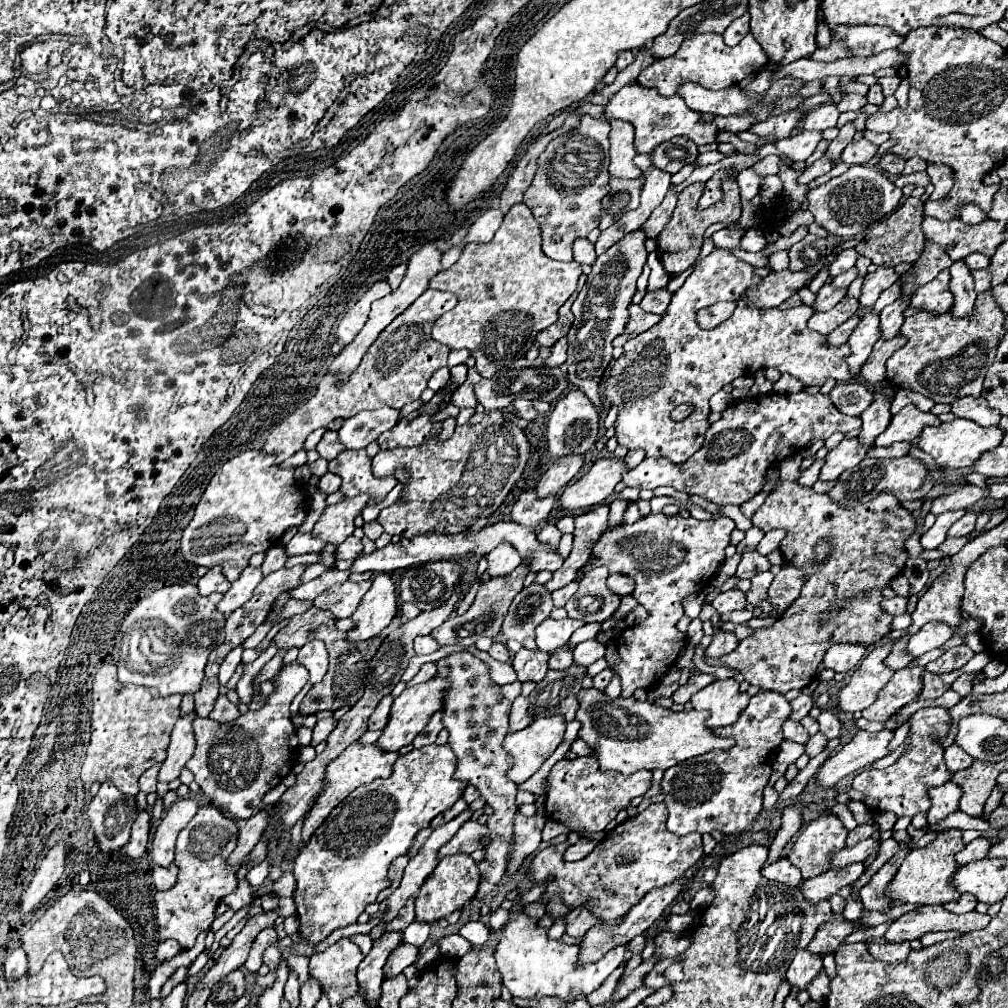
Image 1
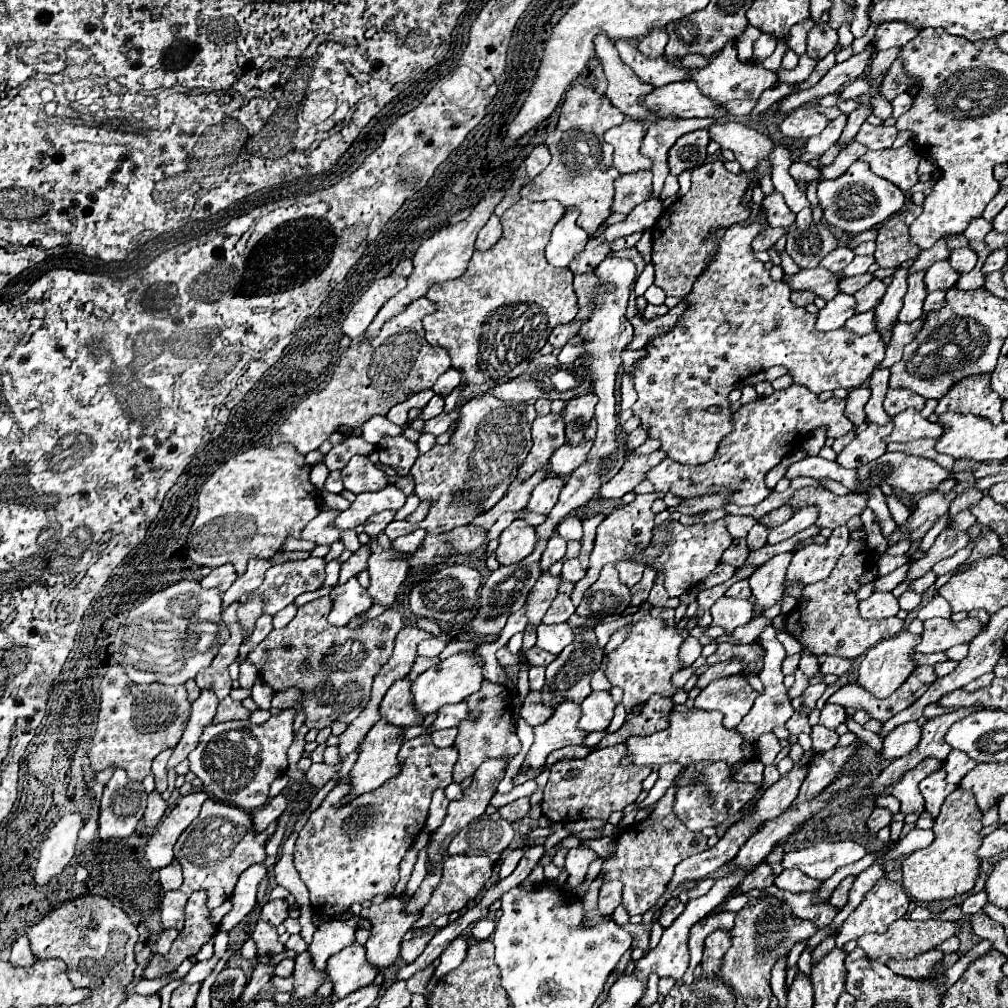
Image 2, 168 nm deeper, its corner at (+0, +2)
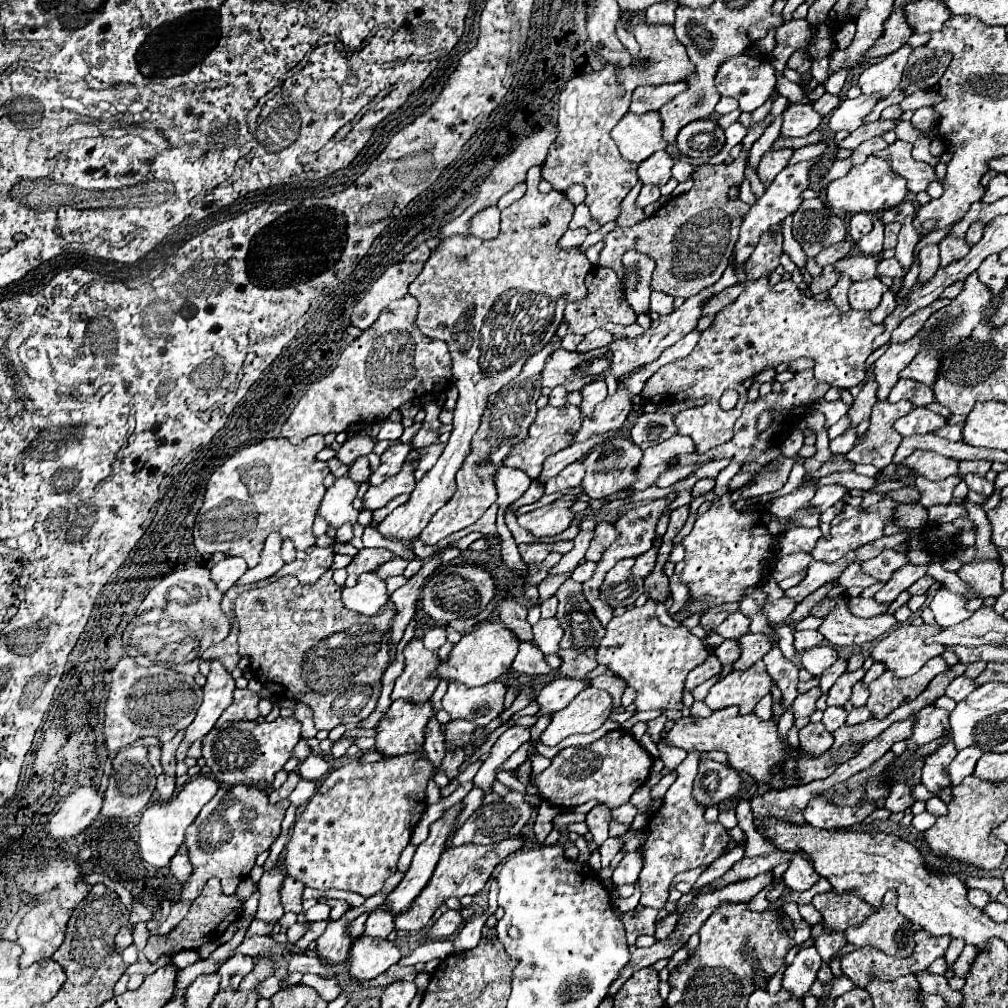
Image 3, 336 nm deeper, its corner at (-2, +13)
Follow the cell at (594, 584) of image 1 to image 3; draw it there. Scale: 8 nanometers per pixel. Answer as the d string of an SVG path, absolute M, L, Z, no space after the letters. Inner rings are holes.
M634 558L618 560L616 566L612 570L608 570L608 574L606 574L606 580L602 584L600 596L612 608L632 606L638 600L638 596L644 592L644 586L642 586L644 580L630 572L634 562L636 562Z

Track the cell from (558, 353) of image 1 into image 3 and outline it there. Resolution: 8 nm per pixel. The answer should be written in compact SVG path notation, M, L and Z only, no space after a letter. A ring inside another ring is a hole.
M598 328L598 330L584 336L584 342L578 344L578 352L590 352L590 350L596 350L596 348L604 348L612 342L614 342L614 336L608 334L606 330Z

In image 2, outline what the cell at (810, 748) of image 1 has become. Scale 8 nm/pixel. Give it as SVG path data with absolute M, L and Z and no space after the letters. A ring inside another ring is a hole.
M814 725L810 737L812 737L812 749L816 753L828 751L828 749L832 749L838 743L838 733L832 731L832 729L826 729L822 725Z

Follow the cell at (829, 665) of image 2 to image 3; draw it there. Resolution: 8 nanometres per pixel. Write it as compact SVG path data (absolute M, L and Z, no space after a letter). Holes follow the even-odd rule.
M822 644L822 646L816 646L816 648L810 648L802 654L802 666L812 674L812 676L820 676L826 668L830 668L834 662L838 660L838 652L828 646L828 644Z

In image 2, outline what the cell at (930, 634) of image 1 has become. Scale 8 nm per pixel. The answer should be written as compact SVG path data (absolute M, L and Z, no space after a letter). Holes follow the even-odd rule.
M926 619L922 641L916 645L918 653L940 653L948 647L970 643L984 627L976 619L962 619L958 623L950 619Z

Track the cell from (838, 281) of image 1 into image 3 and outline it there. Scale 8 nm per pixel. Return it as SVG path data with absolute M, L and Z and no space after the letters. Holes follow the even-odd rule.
M872 214L872 222L874 222L874 228L856 244L860 248L862 254L870 254L870 256L876 256L882 252L882 242L884 242L884 224L880 220L878 214Z

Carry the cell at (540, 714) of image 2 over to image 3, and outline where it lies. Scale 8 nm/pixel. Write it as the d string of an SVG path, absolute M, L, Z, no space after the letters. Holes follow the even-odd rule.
M556 678L548 686L544 686L536 698L540 704L540 714L554 714L568 706L584 688L590 686L590 680L572 680L572 678Z

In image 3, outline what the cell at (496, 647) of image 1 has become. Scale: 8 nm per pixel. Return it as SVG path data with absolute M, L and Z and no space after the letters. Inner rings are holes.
M522 642L520 644L518 656L512 662L512 670L522 672L522 674L530 674L530 676L540 676L540 674L552 672L552 668L546 664L538 646L534 646L532 642Z

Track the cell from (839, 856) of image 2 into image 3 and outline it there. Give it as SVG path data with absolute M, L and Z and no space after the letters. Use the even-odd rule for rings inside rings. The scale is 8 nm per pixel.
M774 850L772 854L768 856L756 856L756 858L742 858L738 864L734 864L732 870L728 870L720 880L708 884L706 888L702 888L702 894L708 894L708 892L714 892L714 890L720 890L722 886L726 884L732 884L736 880L744 880L744 878L754 878L762 872L768 872L772 870L774 866L778 866L780 862L788 862L796 856L794 854L788 854L788 852L782 852L782 850Z

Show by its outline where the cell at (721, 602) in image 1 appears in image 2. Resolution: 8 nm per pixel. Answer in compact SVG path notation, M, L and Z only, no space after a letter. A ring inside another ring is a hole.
M722 595L710 607L710 613L714 617L712 625L722 625L726 633L732 633L736 627L746 625L752 619L752 603L748 599Z

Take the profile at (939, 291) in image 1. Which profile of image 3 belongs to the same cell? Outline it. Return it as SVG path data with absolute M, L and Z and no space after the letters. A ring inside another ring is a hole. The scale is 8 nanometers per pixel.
M948 234L942 242L940 242L940 266L946 266L954 260L964 258L970 252L970 244L964 238L956 238L952 234Z

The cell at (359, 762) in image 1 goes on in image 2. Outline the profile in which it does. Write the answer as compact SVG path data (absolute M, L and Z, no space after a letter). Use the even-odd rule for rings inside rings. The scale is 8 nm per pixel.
M378 721L368 731L368 737L364 737L360 745L358 759L348 773L350 793L342 799L344 803L350 797L358 797L366 791L380 787L400 771L396 755L402 741L398 739L398 735L400 735L400 729L394 725L388 725L386 721Z

